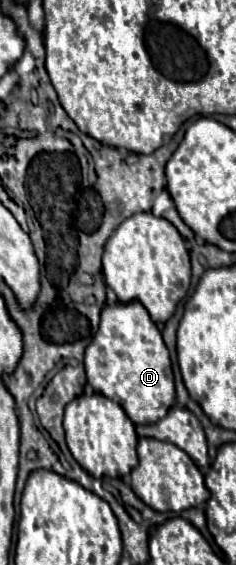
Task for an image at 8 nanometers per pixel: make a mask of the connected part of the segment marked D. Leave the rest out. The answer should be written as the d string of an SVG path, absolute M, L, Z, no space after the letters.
M137 300L103 308L99 330L85 350L85 372L93 390L119 402L135 424L163 418L175 402L169 350L147 308Z

